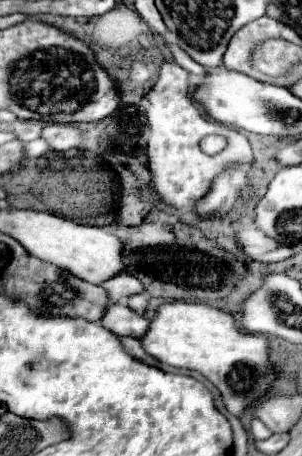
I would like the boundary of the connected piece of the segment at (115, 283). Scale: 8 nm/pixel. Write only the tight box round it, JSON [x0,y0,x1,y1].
[102,273,144,303]

